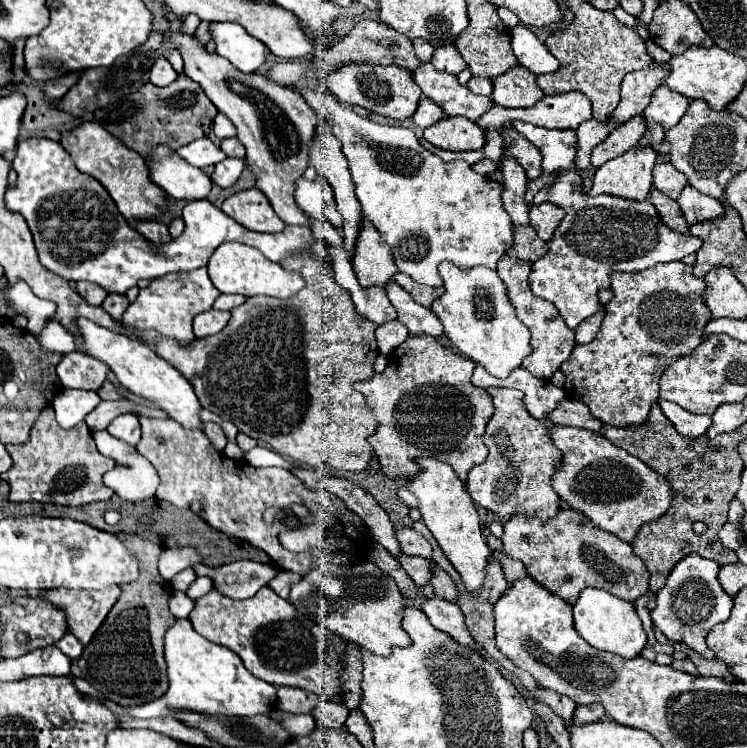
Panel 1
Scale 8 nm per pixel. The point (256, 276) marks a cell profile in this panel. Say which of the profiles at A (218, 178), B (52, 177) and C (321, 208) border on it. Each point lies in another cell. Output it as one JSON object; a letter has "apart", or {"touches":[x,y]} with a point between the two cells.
{"A":"apart","B":{"touches":[245,244]},"C":"apart"}

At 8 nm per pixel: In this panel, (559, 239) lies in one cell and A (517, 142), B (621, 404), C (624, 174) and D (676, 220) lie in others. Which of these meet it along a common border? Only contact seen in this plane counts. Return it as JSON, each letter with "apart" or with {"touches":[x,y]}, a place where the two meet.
{"A":{"touches":[532,145]},"B":{"touches":[640,269]},"C":{"touches":[618,197]},"D":{"touches":[663,221]}}

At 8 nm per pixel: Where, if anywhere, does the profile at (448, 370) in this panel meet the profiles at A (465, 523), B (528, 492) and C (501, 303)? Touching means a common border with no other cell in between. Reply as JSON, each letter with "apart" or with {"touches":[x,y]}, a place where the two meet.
{"A":{"touches":[440,461]},"B":{"touches":[483,435]},"C":{"touches":[464,355]}}

